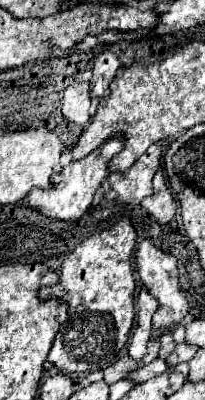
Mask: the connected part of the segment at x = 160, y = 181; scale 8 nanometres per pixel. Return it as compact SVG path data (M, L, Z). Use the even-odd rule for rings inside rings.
M158 170L156 178L154 178L154 194L144 198L142 208L148 210L158 220L158 224L168 224L172 220L172 216L176 214L176 202L168 190L162 170Z

